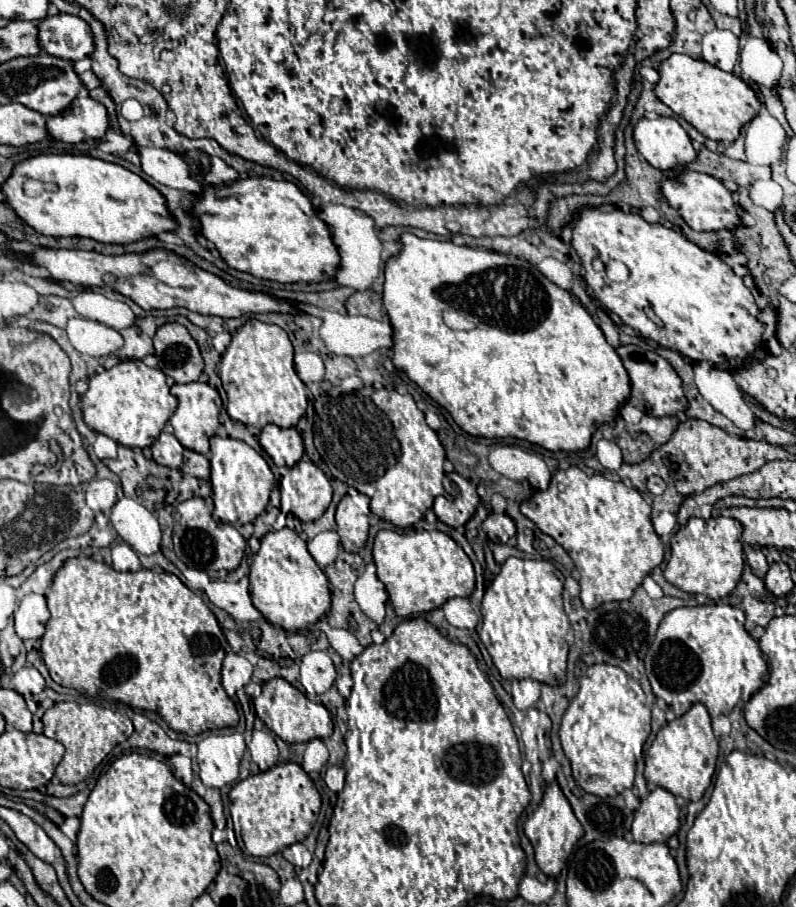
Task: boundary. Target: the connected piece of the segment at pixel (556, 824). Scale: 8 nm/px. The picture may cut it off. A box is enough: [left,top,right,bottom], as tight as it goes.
[525,780,583,876]

